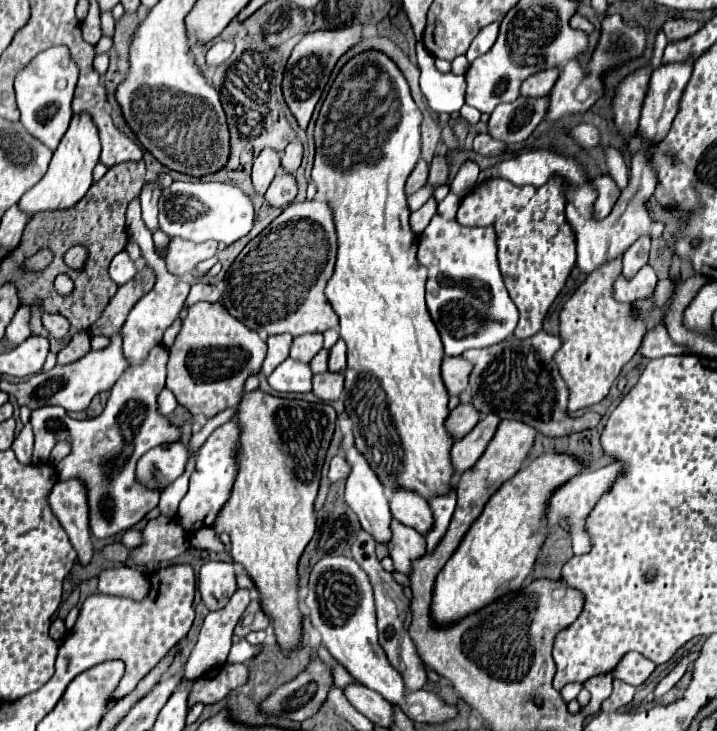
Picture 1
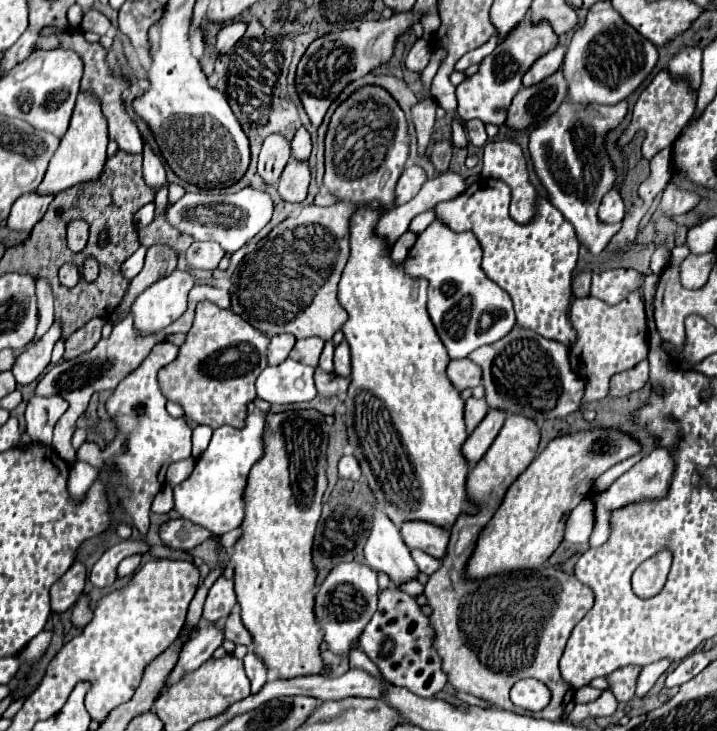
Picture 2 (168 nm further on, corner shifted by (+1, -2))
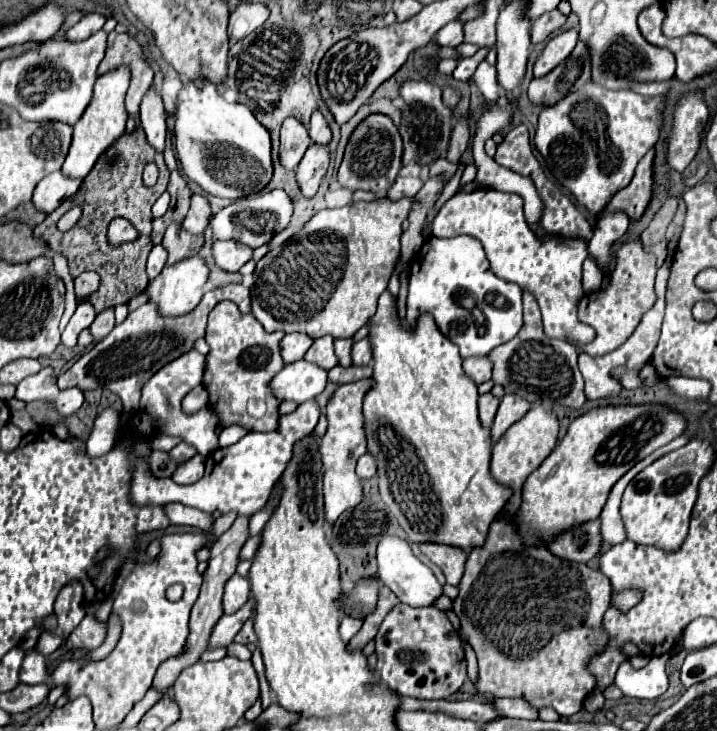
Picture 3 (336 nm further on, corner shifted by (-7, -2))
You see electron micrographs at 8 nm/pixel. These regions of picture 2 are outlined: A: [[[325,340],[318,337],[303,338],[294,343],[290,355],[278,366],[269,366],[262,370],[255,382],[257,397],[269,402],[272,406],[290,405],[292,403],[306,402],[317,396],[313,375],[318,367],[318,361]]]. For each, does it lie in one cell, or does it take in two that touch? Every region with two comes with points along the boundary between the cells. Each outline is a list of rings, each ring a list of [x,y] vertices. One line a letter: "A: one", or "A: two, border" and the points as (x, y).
A: two, border (288, 357), (306, 363), (314, 369)

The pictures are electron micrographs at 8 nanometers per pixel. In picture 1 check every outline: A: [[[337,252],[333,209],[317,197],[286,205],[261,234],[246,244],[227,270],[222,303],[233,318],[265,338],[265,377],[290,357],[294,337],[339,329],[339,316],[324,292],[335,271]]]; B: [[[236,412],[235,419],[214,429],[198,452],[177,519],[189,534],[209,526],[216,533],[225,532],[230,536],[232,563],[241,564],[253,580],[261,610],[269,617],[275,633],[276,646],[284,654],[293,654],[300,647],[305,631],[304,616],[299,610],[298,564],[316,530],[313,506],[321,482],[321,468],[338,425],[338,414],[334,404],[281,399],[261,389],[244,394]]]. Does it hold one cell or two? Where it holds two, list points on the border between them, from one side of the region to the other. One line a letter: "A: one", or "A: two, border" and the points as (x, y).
A: two, border (294, 336), (291, 333), (284, 332), (272, 334), (265, 338)
B: two, border (235, 419), (241, 430), (238, 471), (234, 477), (230, 495), (222, 506), (212, 527)

